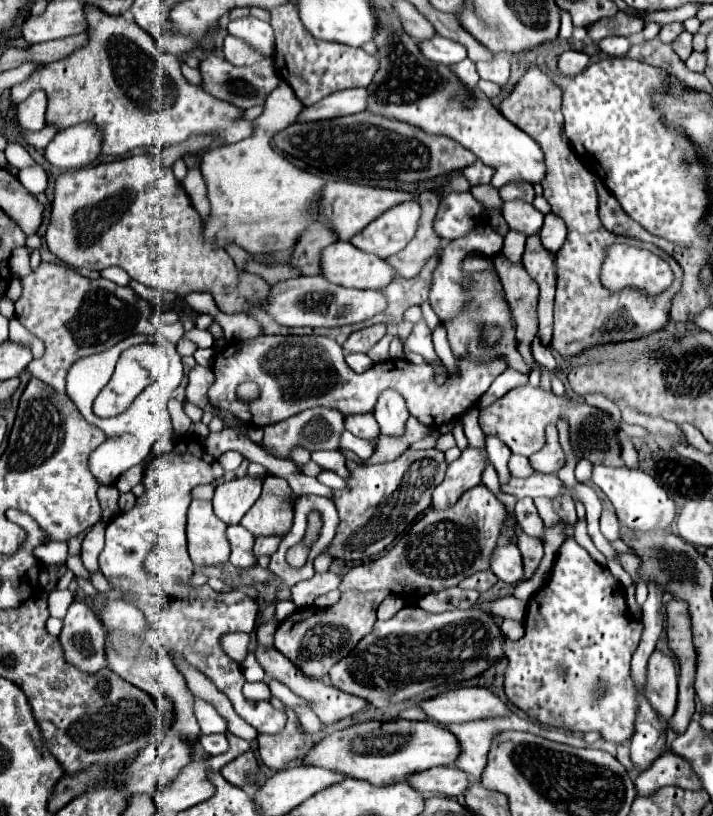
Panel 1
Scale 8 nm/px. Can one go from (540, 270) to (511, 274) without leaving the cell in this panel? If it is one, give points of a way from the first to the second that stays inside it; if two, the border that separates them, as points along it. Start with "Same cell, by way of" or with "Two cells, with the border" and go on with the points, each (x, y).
Two cells, with the border (522, 264), (539, 287), (537, 304), (538, 333)

